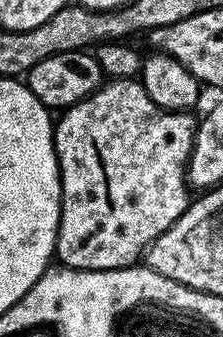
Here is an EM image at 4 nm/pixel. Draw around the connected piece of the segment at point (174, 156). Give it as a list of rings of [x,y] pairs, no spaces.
[[[138,79],[103,82],[87,99],[65,108],[54,123],[54,148],[62,178],[62,212],[58,222],[56,259],[77,271],[116,270],[133,267],[146,248],[184,214],[192,202],[186,166],[198,132],[190,111],[165,111],[148,97]]]

